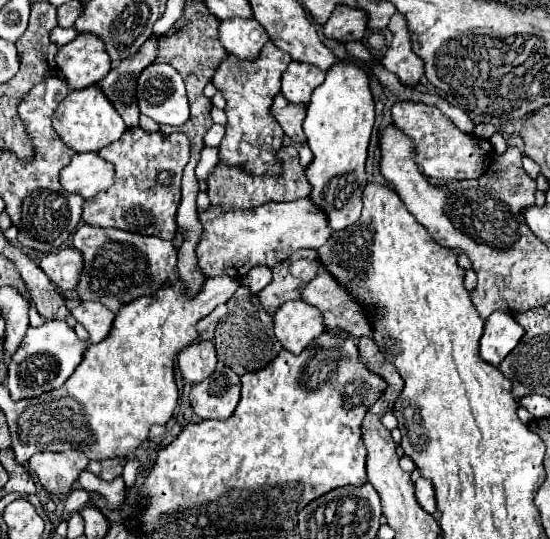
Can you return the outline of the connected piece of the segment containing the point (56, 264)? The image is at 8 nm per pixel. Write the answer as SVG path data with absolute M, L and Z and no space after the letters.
M67 246L59 252L43 256L39 266L55 286L59 286L63 292L69 292L75 290L75 286L79 284L79 274L83 270L83 254L73 250L73 246Z

